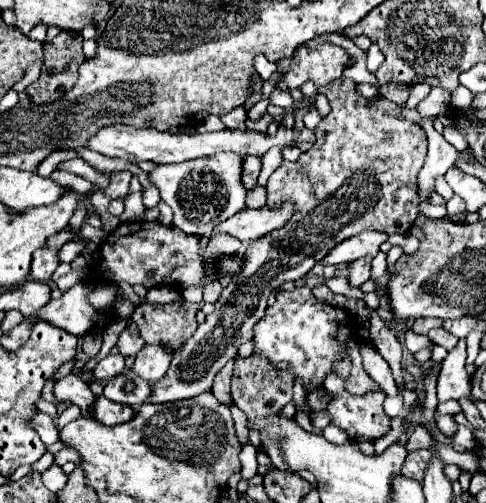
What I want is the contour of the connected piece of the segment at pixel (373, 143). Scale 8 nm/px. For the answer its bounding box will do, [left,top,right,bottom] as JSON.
[150,79,426,403]

